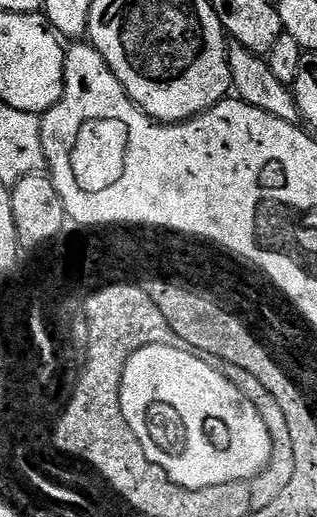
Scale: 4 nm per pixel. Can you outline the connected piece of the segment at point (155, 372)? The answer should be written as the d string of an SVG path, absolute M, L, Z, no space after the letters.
M160 344L159 346L143 346L139 350L135 350L135 354L131 354L131 358L123 370L121 409L127 426L131 426L131 431L135 434L135 438L139 438L139 446L143 446L147 458L151 458L151 462L155 466L162 468L168 474L169 479L184 488L206 488L207 486L219 486L236 480L252 480L253 477L265 470L273 453L273 439L267 430L267 426L263 426L263 418L259 414L257 407L239 389L231 386L231 382L227 378L223 378L221 371L216 367L212 368L212 366L214 367L208 359L202 358L184 347L172 348L171 346Z

